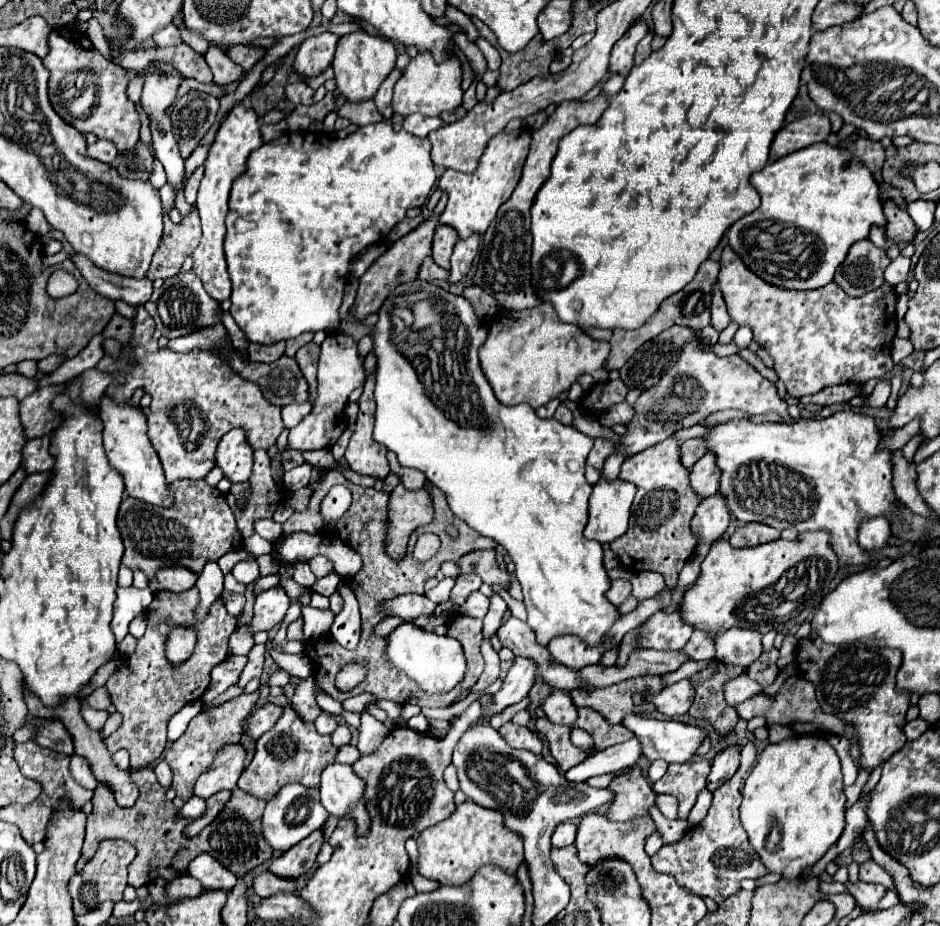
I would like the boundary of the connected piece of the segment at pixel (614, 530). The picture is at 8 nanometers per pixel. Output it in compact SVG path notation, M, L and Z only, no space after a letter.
M600 479L590 495L590 519L584 529L584 537L598 543L612 543L624 535L634 495L634 483L626 483L622 479Z

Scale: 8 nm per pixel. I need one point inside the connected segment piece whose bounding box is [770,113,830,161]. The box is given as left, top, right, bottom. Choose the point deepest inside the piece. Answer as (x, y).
(804, 132)

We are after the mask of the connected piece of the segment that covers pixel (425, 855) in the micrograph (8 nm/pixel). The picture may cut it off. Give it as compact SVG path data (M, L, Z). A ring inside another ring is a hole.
M464 801L462 805L456 807L456 811L448 819L424 829L418 835L418 853L420 853L418 861L420 875L436 879L442 885L468 883L476 875L476 871L484 865L496 865L502 871L514 875L524 861L522 837L506 829L502 813L478 807L472 801Z

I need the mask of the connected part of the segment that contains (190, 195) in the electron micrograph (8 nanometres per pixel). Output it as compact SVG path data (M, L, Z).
M198 167L198 171L194 171L194 175L190 175L186 179L186 185L184 185L184 193L186 193L186 201L190 205L196 203L196 191L198 191L198 185L200 185L200 179L204 175L204 168Z

